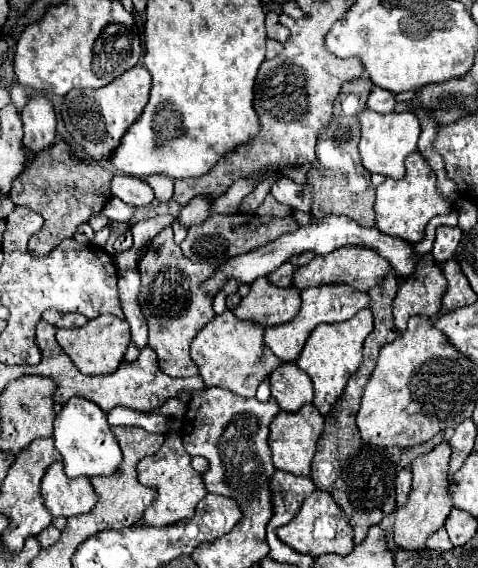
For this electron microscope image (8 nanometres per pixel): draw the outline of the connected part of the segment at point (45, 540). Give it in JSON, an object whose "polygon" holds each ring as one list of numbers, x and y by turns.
{"polygon":[[46,527,40,535,38,535,38,541,40,541,40,545,46,549,46,547,50,547,50,545,54,545,56,541,58,541,58,537,60,537,60,531,56,529,56,527]]}

